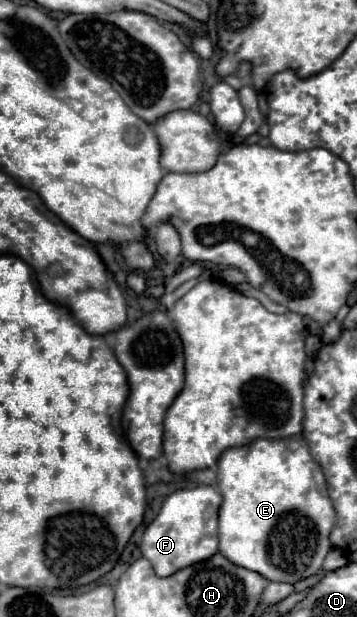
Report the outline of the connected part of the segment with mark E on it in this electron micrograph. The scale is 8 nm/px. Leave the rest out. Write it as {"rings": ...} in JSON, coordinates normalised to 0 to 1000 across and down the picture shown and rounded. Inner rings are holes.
{"rings":[[[826,708],[826,712],[782,712],[782,715],[754,715],[754,712],[725,712],[692,724],[653,724],[625,731],[625,737],[613,741],[608,750],[608,789],[625,802],[625,815],[619,815],[619,828],[613,828],[613,896],[641,906],[653,916],[697,922],[725,929],[731,935],[770,942],[770,945],[832,945],[843,938],[860,938],[882,929],[899,925],[905,906],[916,903],[927,880],[922,880],[922,861],[938,851],[938,825],[927,822],[927,809],[916,802],[916,783],[905,773],[905,763],[894,757],[894,750],[877,747],[877,741],[866,737],[860,718],[849,715],[849,708]]]}

